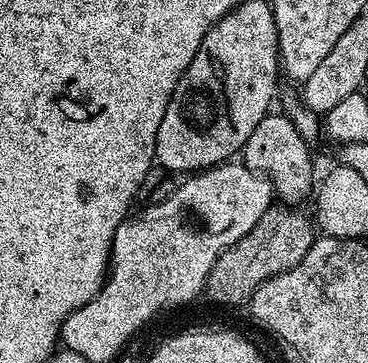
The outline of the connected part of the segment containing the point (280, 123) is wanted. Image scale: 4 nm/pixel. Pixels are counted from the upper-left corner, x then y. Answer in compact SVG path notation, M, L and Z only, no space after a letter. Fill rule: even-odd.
M268 112L253 128L249 140L245 140L241 151L242 165L247 166L255 173L263 175L271 182L274 197L280 203L295 208L303 201L310 199L313 194L313 182L311 186L311 150L312 147L297 132L294 120L286 113L275 114Z

